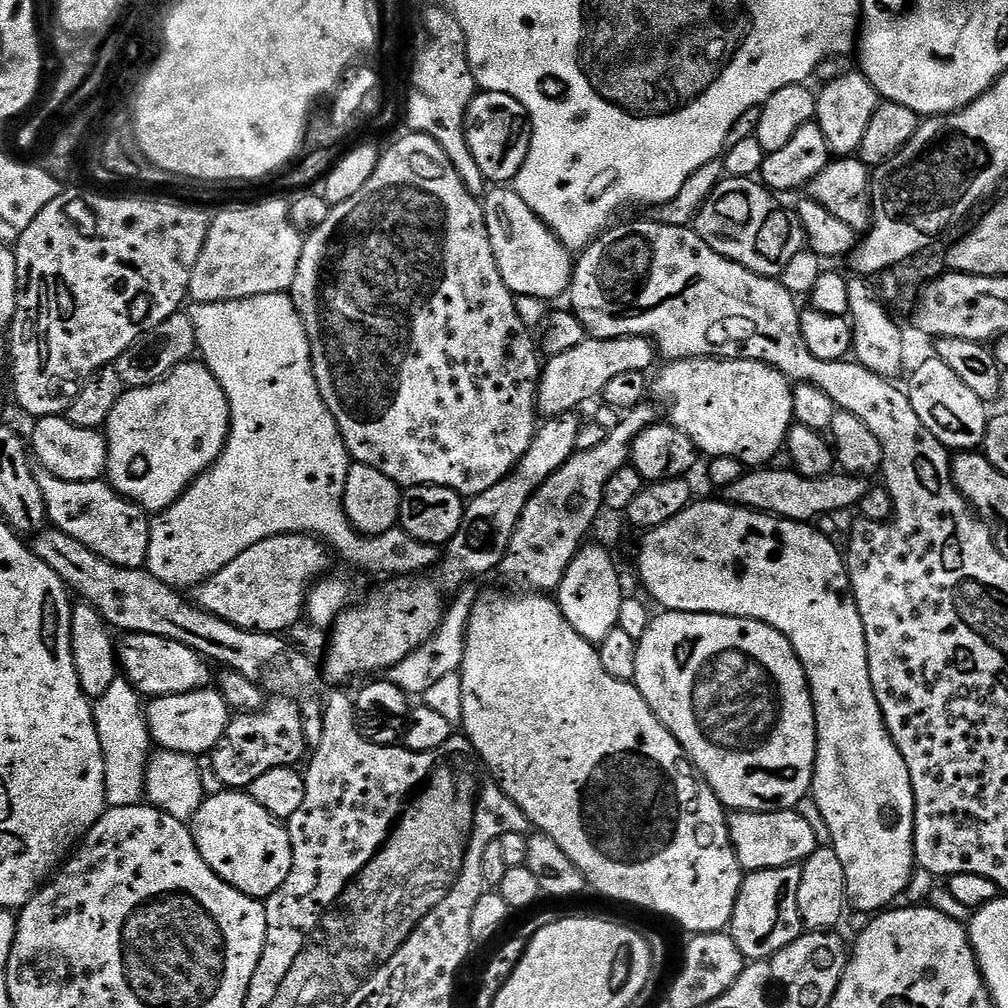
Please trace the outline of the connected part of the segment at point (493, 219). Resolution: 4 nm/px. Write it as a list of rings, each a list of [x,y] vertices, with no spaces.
[[[493,187],[483,197],[482,203],[486,230],[490,234],[490,246],[494,250],[494,262],[502,274],[502,282],[506,282],[509,290],[516,296],[529,296],[545,302],[551,302],[555,296],[560,296],[563,292],[565,295],[572,282],[573,253],[564,247],[563,242],[546,226],[546,222],[542,222],[542,218],[538,218],[538,214],[534,214],[534,210],[530,210],[530,206],[526,206],[526,202],[522,202],[515,187]]]

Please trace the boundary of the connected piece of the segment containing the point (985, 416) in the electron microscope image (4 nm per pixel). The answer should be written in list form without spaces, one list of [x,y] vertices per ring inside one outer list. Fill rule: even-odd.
[[[929,358],[924,360],[912,372],[912,377],[906,383],[906,391],[910,398],[910,406],[914,406],[914,414],[922,418],[922,426],[938,438],[944,447],[956,452],[970,452],[979,449],[984,442],[984,431],[990,419],[986,401],[978,398],[946,362]]]

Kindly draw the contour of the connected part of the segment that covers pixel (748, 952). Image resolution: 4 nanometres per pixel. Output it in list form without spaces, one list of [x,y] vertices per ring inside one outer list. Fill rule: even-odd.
[[[791,864],[774,870],[758,870],[745,875],[738,902],[734,906],[730,935],[745,961],[769,960],[805,931],[798,914],[798,886],[802,883],[800,865]]]

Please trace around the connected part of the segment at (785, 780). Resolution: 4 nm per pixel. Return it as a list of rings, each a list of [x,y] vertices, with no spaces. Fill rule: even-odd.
[[[661,611],[653,615],[646,634],[638,642],[638,670],[634,681],[636,688],[646,698],[650,710],[674,734],[684,747],[684,753],[692,761],[697,773],[714,790],[725,809],[738,812],[791,812],[796,810],[803,799],[810,796],[814,766],[816,765],[816,719],[814,702],[806,678],[806,670],[794,654],[794,646],[774,626],[757,620],[739,620],[737,616],[715,616],[709,612]]]

